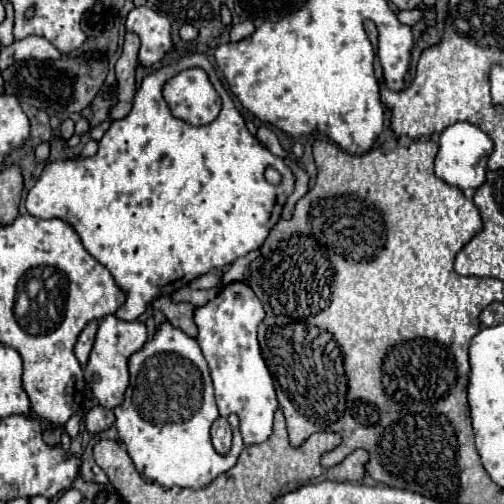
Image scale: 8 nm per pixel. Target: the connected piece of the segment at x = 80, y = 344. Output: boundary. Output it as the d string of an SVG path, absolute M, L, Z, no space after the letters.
M91 321L91 323L87 323L87 327L81 331L81 335L79 335L77 343L75 343L75 357L77 357L77 361L79 361L83 367L87 365L87 359L89 359L93 341L95 341L97 325L99 325L99 321Z

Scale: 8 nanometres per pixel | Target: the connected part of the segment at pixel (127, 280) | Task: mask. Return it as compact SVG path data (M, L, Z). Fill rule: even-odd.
M191 53L143 77L131 113L125 119L111 123L93 157L71 157L45 163L39 181L27 193L25 207L33 217L61 217L75 227L85 249L111 271L117 285L127 293L125 305L119 307L115 315L123 321L137 321L155 297L175 293L207 271L231 265L235 259L263 245L269 233L267 229L281 217L285 197L293 191L293 183L295 175L285 161L275 157L247 131L241 113L233 105L207 57ZM187 67L205 69L223 99L219 117L205 127L189 127L189 123L175 119L161 93L163 83ZM267 167L275 167L283 175L281 185L275 187L265 179L263 173Z

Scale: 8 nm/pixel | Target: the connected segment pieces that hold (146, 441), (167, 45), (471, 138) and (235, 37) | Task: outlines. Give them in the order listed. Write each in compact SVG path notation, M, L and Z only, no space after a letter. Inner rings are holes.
M163 323L155 337L147 341L141 351L131 355L129 373L131 383L125 401L113 409L115 427L137 471L145 479L159 483L163 489L201 489L237 463L239 453L245 449L237 415L229 415L229 425L233 429L229 453L219 455L211 445L209 429L219 413L209 367L195 339L187 337L171 323Z
M135 7L125 21L125 29L141 37L139 59L143 65L153 65L171 49L171 23L147 7Z
M451 125L439 137L439 153L435 159L435 175L459 189L479 187L485 181L487 157L493 149L491 139L475 125Z
M241 21L237 25L231 25L231 41L241 41L245 37L249 37L255 31L251 21Z

